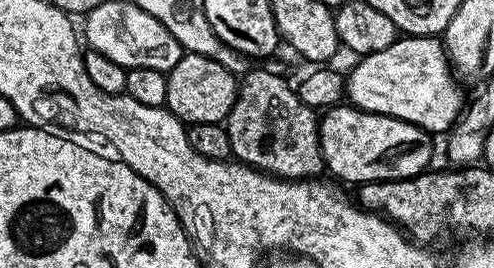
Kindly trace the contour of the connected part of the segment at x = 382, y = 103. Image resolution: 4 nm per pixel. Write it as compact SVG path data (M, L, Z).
M402 35L399 36L396 43L392 43L392 47L384 47L384 51L367 53L359 61L362 62L351 71L350 77L348 73L344 81L345 96L354 108L407 121L431 135L449 134L451 129L458 124L459 118L464 112L463 86L456 78L446 50L443 48L443 42L437 36L411 37Z

